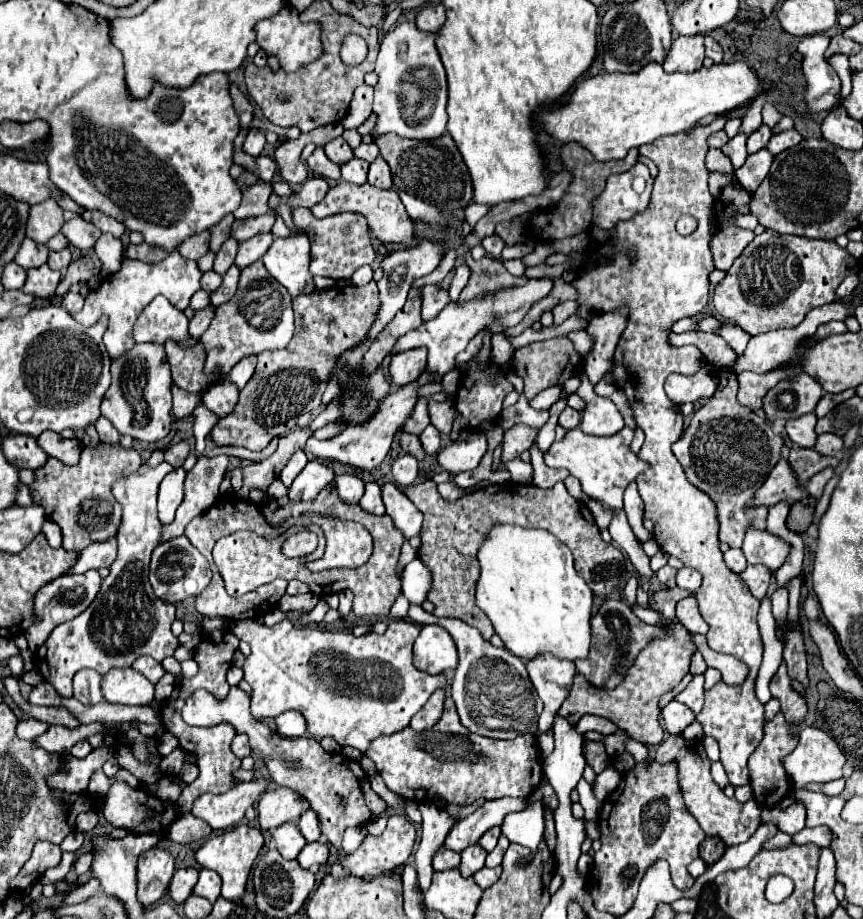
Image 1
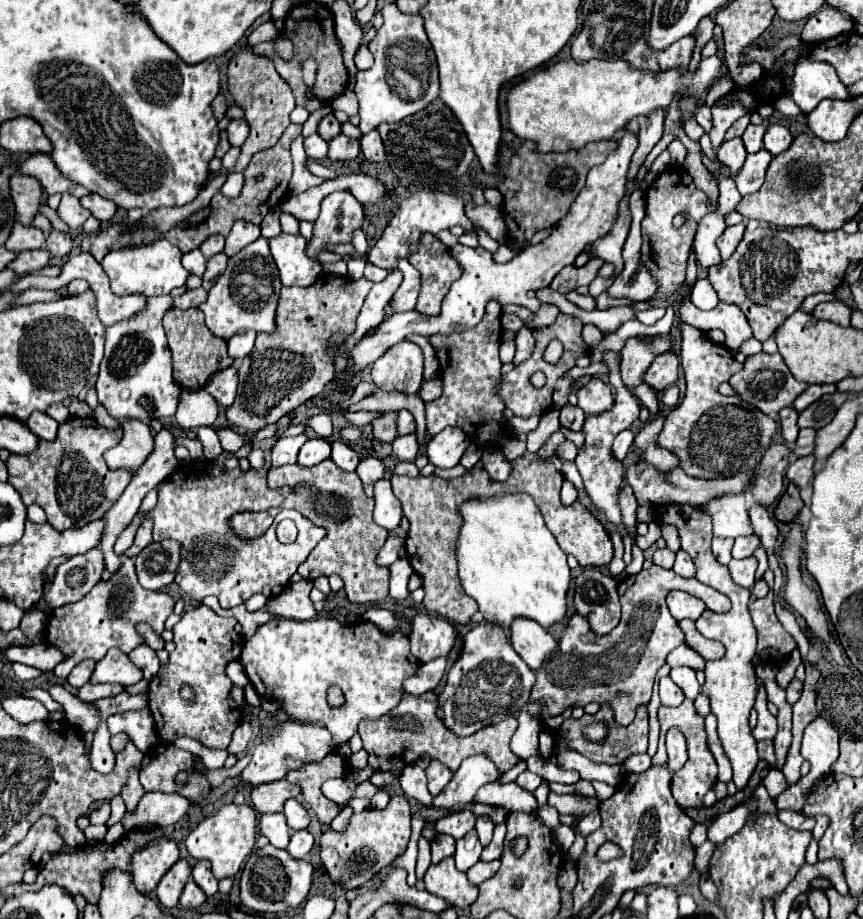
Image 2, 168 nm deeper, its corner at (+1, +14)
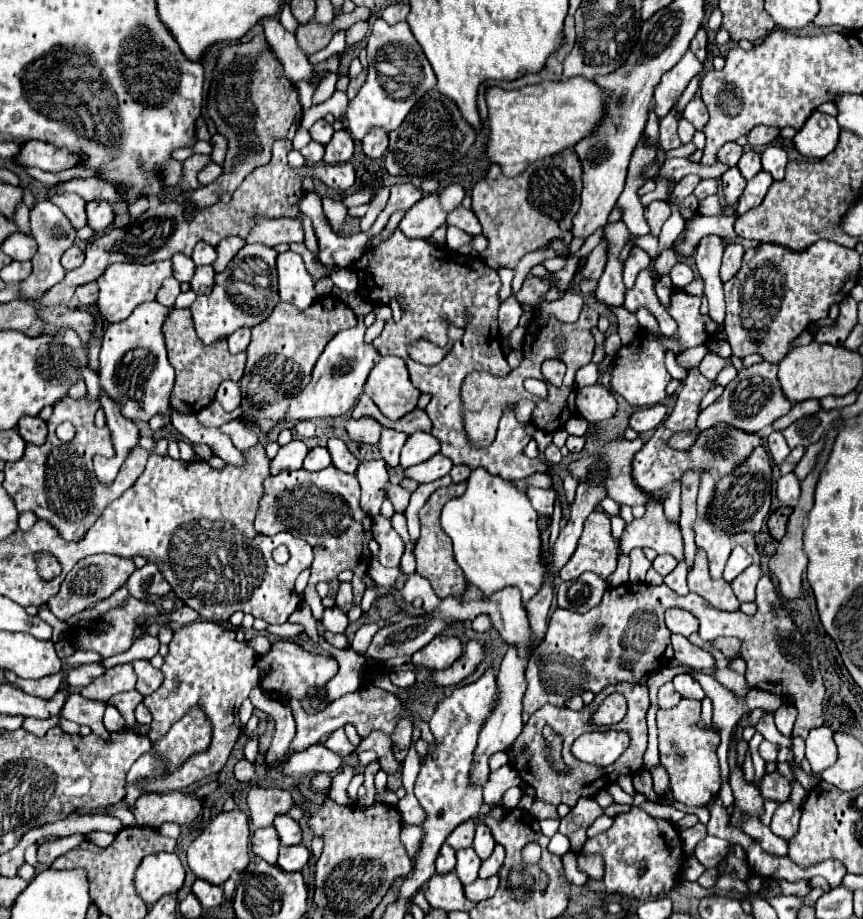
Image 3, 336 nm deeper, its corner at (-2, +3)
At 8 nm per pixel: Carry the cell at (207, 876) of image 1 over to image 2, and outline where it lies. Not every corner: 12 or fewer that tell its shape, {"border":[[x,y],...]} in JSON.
{"border":[[208,860],[192,868],[194,882],[206,896],[218,892],[218,880]]}

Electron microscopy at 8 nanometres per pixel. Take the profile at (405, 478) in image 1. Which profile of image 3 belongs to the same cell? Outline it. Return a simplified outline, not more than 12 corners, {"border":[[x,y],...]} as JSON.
{"border":[[413,433],[403,451],[401,467],[413,467],[439,453],[431,433]]}

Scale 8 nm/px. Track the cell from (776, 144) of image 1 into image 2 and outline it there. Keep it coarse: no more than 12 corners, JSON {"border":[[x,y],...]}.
{"border":[[770,124],[764,134],[764,148],[778,156],[790,148],[792,136],[786,126]]}

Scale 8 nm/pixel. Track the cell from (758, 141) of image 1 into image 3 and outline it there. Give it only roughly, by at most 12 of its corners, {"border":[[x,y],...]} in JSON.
{"border":[[745,151],[739,171],[751,179],[761,171],[761,153]]}

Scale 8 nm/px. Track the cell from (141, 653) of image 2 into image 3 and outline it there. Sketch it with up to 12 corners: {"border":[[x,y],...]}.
{"border":[[133,661],[137,691],[149,695],[163,683],[163,673],[149,661]]}

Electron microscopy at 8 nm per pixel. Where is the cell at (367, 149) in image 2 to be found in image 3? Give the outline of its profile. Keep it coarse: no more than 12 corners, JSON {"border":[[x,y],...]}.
{"border":[[369,131],[363,139],[363,153],[381,159],[387,151],[387,133]]}

